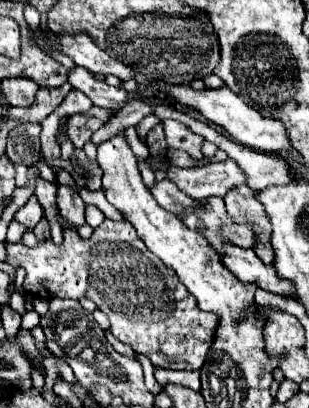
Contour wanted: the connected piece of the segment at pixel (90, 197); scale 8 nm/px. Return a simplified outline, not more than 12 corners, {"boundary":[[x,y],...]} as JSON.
{"boundary":[[78,188],[86,204],[94,204],[110,218],[116,210],[106,202],[102,190]]}

